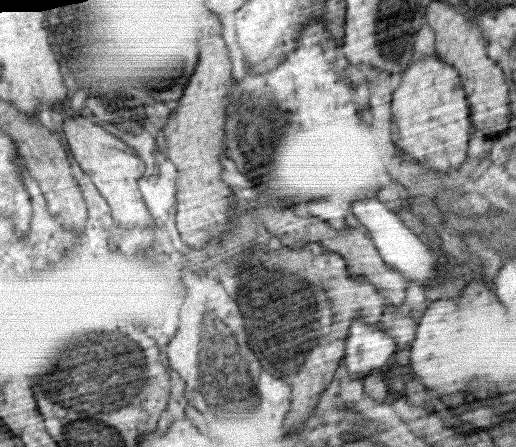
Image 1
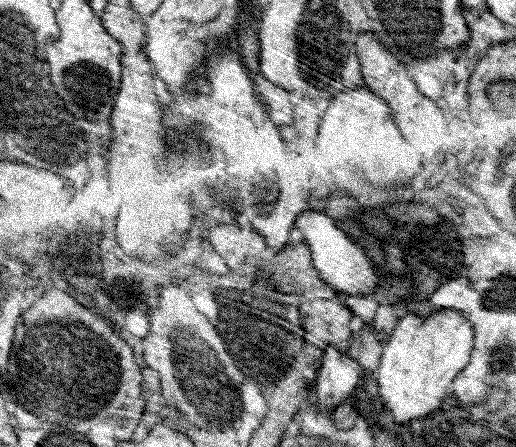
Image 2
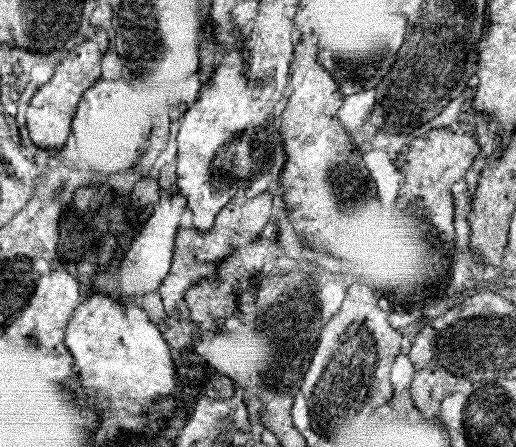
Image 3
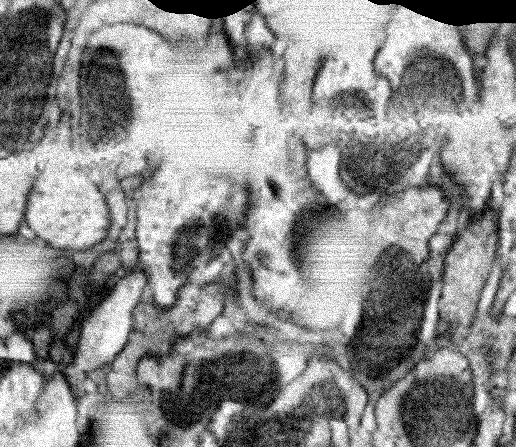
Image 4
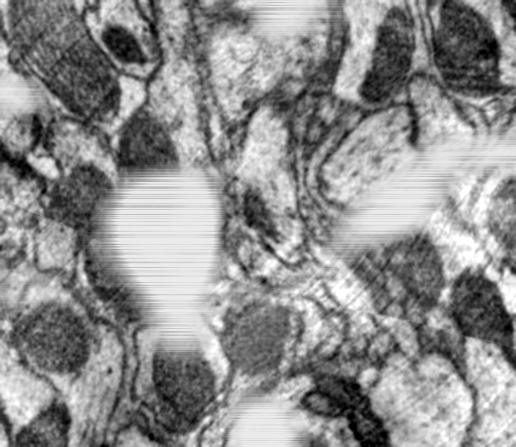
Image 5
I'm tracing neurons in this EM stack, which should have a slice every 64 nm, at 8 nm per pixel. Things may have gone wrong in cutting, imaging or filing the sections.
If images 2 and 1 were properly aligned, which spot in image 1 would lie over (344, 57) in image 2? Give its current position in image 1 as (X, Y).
(420, 35)

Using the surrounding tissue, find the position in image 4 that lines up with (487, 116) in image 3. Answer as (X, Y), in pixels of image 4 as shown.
(462, 161)

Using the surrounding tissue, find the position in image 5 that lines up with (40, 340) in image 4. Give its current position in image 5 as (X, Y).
(414, 298)

